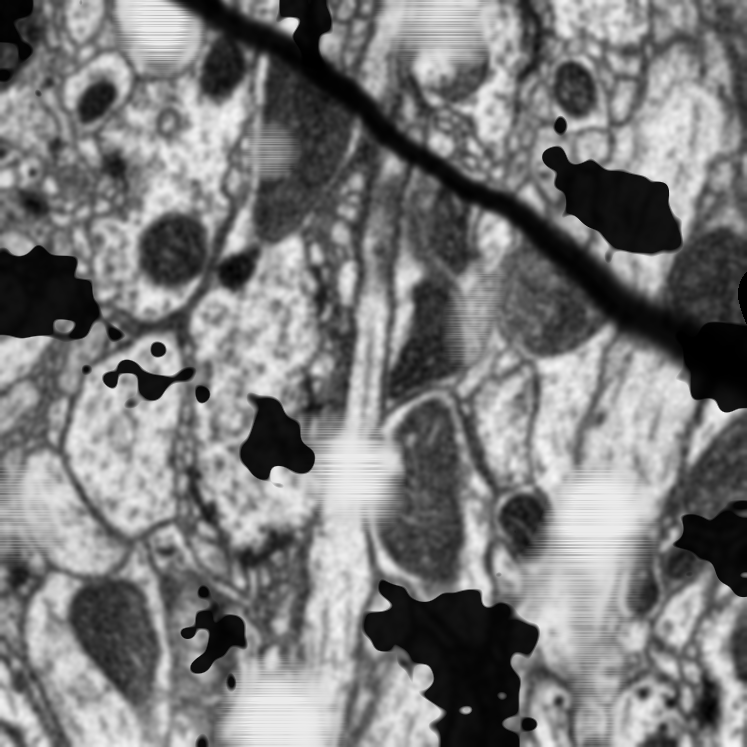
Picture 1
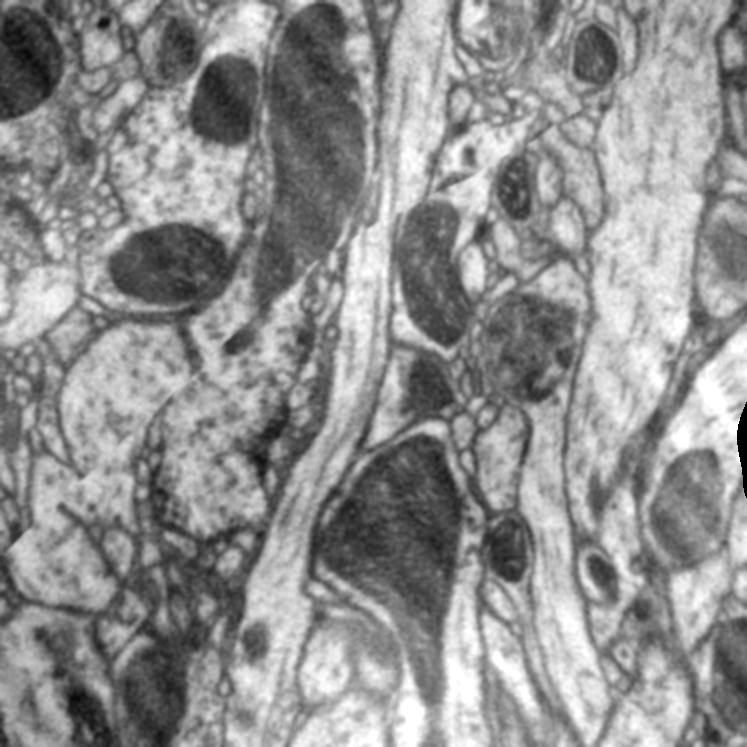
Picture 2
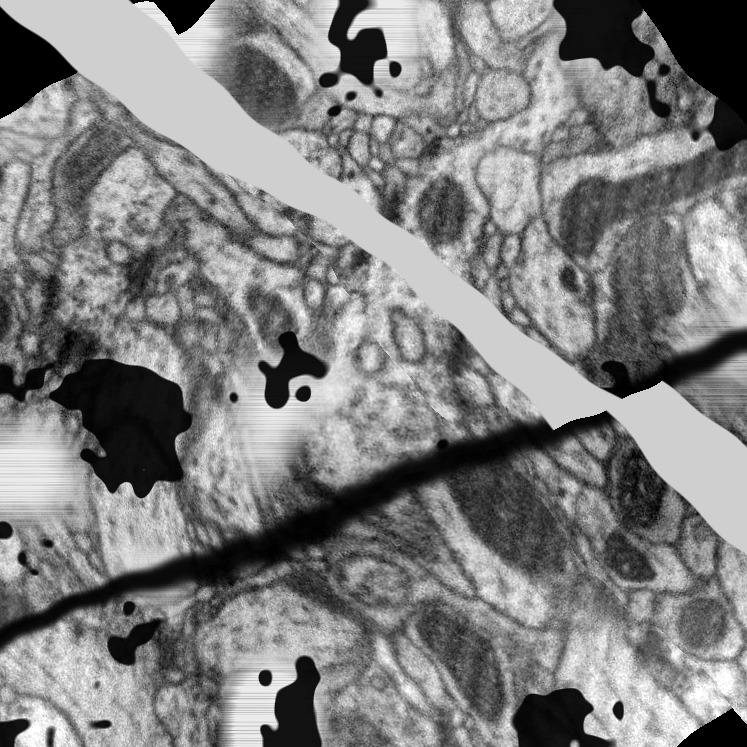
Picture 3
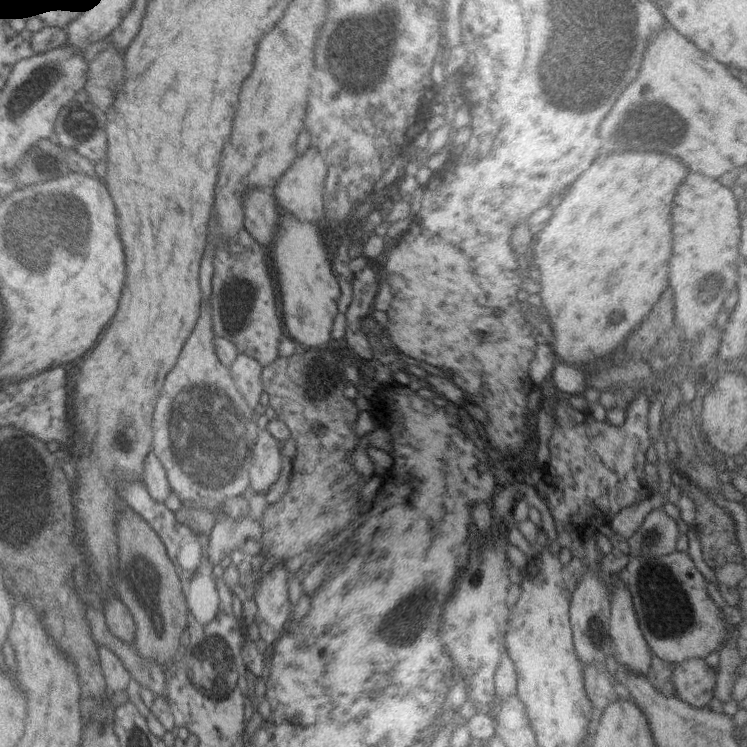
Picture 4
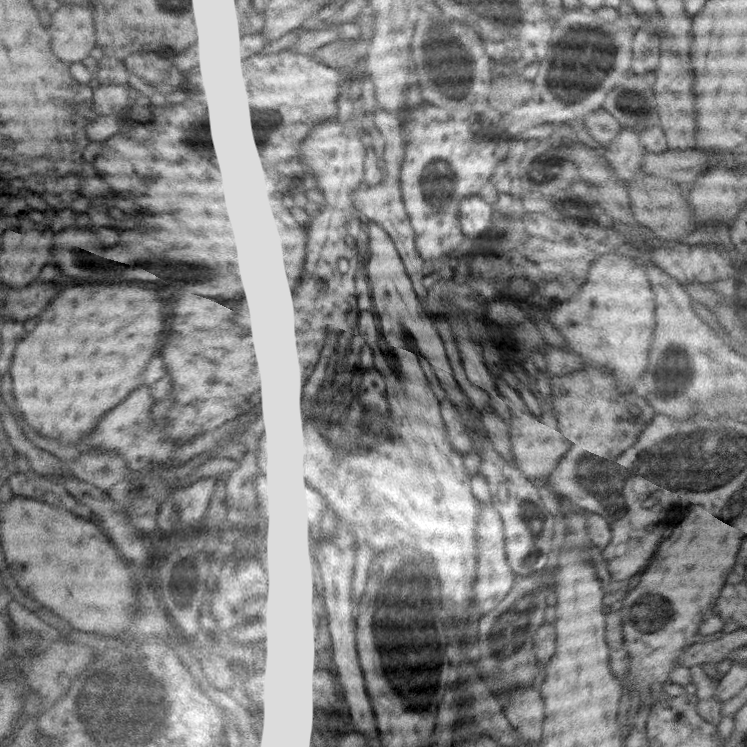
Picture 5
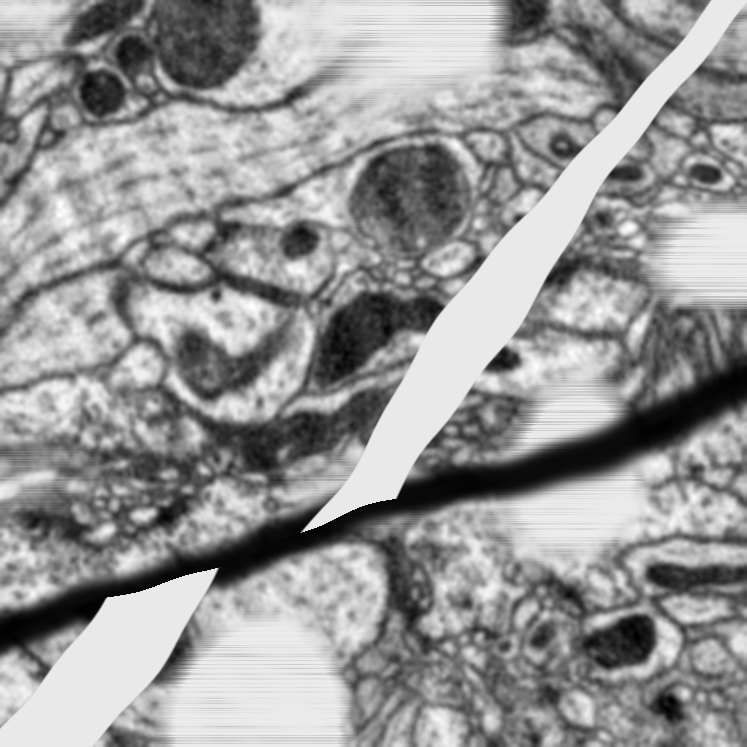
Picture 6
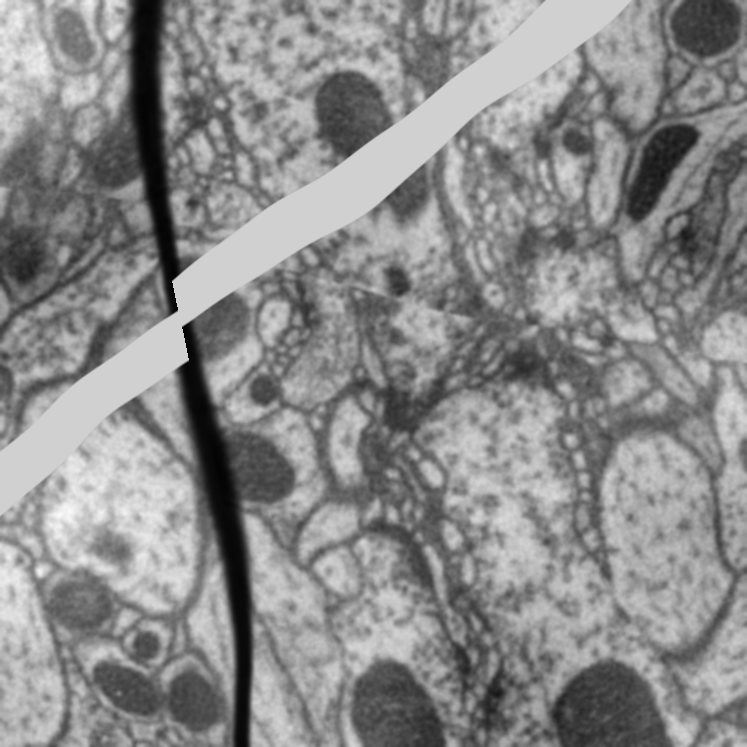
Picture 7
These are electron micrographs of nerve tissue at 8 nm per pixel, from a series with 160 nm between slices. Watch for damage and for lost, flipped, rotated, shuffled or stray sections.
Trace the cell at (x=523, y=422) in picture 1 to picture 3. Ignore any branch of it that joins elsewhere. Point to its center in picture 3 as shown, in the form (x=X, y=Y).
(x=550, y=289)

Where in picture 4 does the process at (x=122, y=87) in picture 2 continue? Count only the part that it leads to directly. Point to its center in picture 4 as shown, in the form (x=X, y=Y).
(x=678, y=618)

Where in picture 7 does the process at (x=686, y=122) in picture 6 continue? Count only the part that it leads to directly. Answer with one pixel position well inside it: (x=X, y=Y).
(x=77, y=90)

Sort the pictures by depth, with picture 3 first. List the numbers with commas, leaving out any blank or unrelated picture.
3, 5, 2, 1, 6, 4, 7

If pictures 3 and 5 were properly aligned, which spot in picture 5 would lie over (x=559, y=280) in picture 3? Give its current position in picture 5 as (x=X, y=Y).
(x=624, y=412)

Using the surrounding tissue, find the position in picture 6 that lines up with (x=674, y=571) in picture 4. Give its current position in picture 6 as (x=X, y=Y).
(x=576, y=657)

